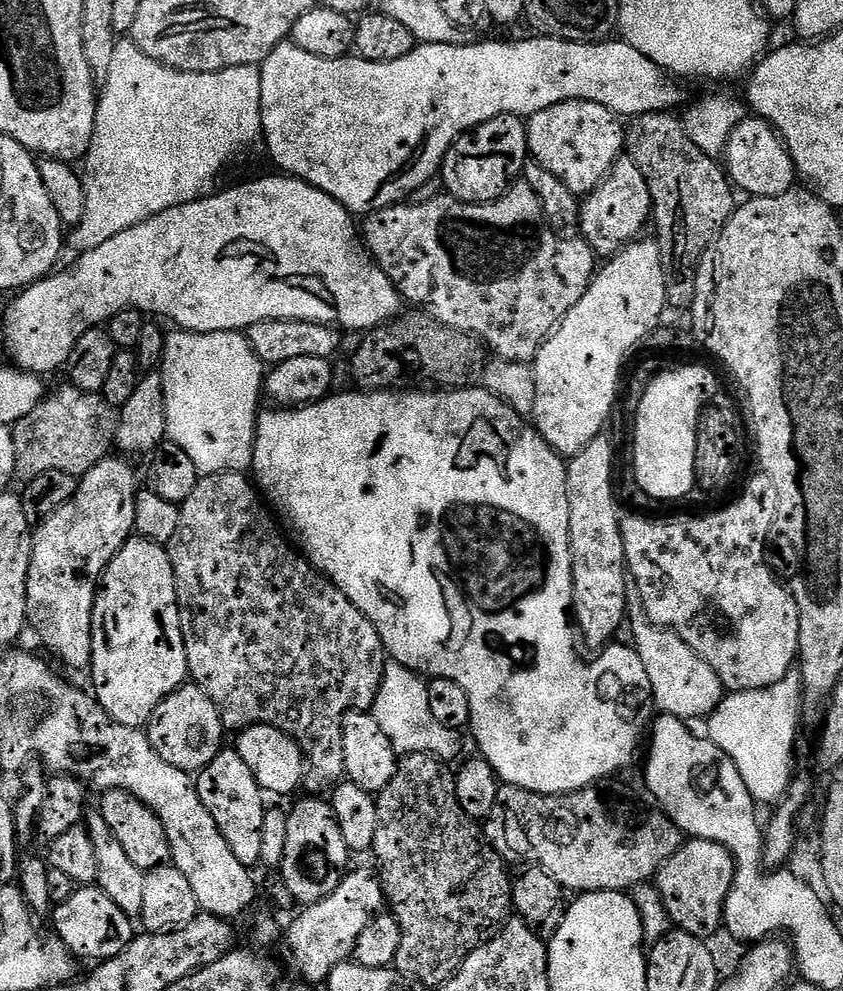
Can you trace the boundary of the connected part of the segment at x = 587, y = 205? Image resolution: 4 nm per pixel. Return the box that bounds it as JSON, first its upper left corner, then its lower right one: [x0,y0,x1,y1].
[578,158,653,258]

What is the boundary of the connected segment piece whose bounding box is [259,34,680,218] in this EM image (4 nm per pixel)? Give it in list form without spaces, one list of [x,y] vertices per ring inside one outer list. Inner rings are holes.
[[[540,34],[537,40],[488,40],[485,44],[420,44],[406,58],[398,58],[394,62],[370,62],[361,60],[359,55],[349,54],[341,60],[318,58],[318,54],[306,54],[298,45],[291,42],[279,44],[276,49],[259,65],[262,78],[262,140],[268,143],[268,152],[277,164],[281,173],[294,176],[298,180],[307,180],[318,190],[330,194],[330,198],[348,209],[349,212],[360,218],[367,218],[373,212],[383,208],[391,208],[393,204],[401,203],[407,192],[416,192],[423,184],[432,180],[432,175],[441,171],[444,155],[452,148],[454,141],[465,132],[472,131],[480,124],[490,122],[499,116],[519,116],[531,118],[550,106],[558,106],[562,102],[571,100],[585,100],[598,102],[615,112],[621,118],[635,118],[645,116],[651,112],[667,112],[676,110],[680,104],[680,88],[669,73],[660,69],[657,64],[650,62],[646,54],[634,50],[634,46],[624,43],[620,38],[609,38],[598,44],[579,44],[573,40],[561,40],[551,34]]]

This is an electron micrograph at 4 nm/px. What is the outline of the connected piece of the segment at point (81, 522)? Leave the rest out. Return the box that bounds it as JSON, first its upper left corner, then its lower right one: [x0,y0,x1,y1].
[27,458,138,666]

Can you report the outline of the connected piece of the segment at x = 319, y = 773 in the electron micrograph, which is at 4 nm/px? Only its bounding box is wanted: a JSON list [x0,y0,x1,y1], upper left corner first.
[166,470,386,786]

